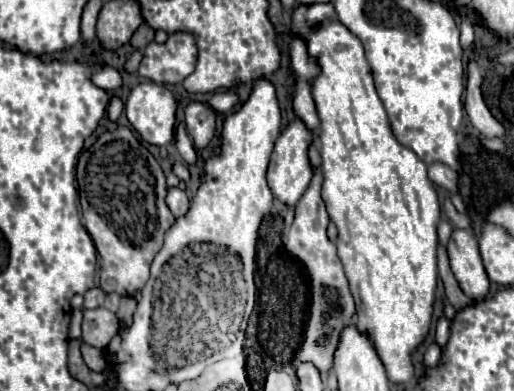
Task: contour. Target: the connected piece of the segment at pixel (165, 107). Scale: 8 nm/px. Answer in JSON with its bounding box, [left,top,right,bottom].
[127,82,175,144]

